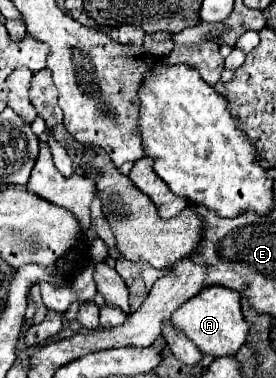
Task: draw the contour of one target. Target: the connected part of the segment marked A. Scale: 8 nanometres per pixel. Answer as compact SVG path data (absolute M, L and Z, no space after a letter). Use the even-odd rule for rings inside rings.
M208 286L200 294L184 302L180 308L174 310L172 326L178 332L182 332L188 340L192 340L202 354L208 354L214 358L234 356L238 348L244 344L248 334L248 324L242 316L240 294L226 286Z

